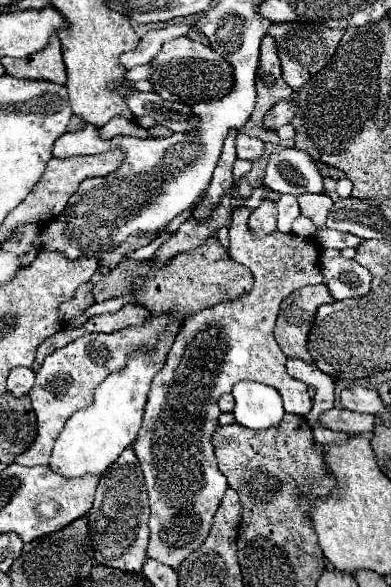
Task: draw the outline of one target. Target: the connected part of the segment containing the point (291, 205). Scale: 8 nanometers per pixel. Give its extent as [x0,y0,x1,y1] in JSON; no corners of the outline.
[277,195,301,233]

